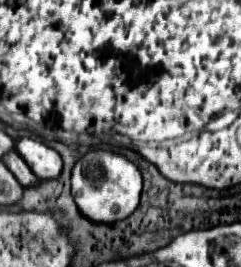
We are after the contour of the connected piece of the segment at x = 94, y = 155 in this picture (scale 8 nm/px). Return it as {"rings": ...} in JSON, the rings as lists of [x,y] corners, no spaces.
{"rings":[[[90,151],[72,169],[72,195],[74,201],[88,217],[96,223],[112,223],[130,217],[138,207],[142,191],[142,175],[138,167],[122,155],[110,151]]]}

